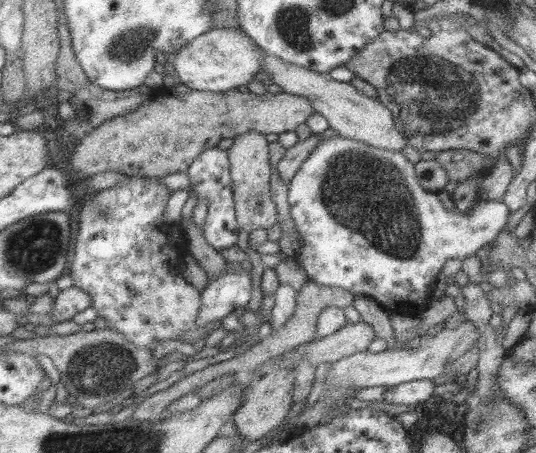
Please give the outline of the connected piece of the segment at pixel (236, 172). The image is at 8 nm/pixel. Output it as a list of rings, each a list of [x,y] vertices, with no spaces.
[[[247,131],[233,138],[227,149],[229,177],[231,177],[232,199],[238,230],[250,233],[257,228],[269,228],[277,223],[277,209],[270,194],[270,170],[268,162],[268,142],[265,134]]]

